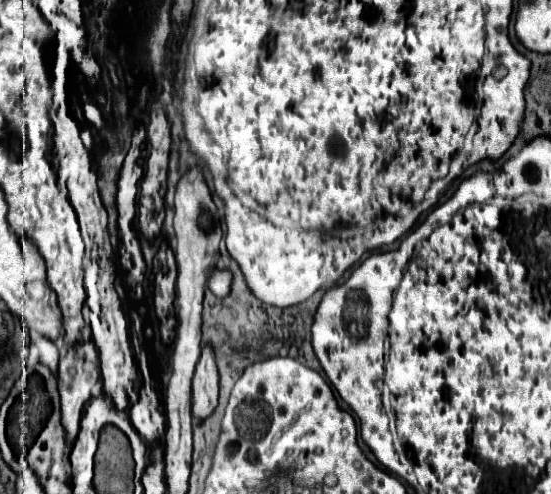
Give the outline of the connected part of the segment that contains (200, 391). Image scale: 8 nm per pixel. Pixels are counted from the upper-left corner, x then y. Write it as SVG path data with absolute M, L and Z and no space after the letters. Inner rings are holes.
M205 344L193 376L193 406L191 406L193 416L201 420L207 418L215 410L217 398L219 398L219 370L215 364L213 348Z

